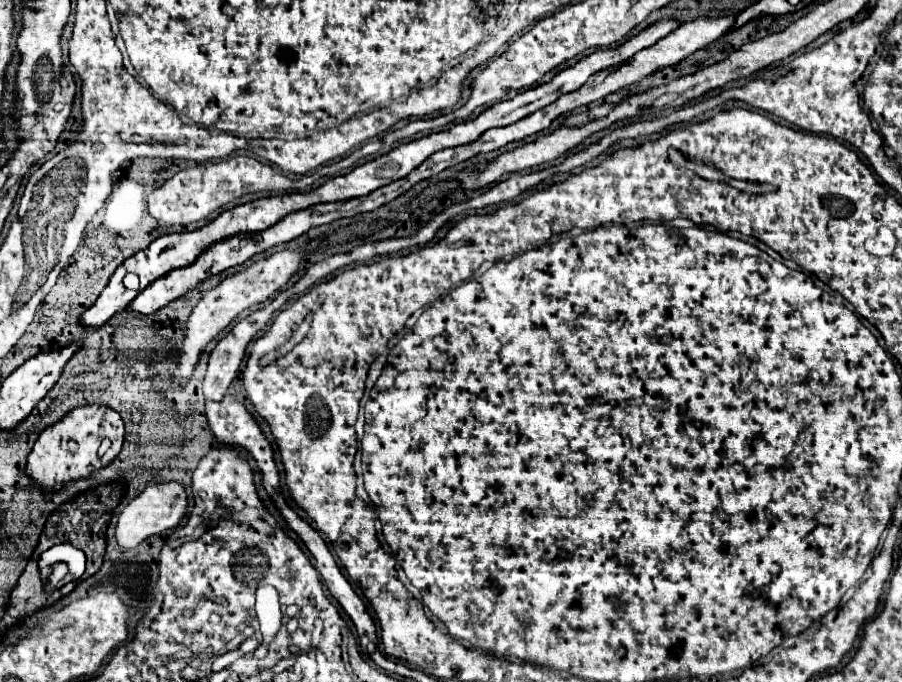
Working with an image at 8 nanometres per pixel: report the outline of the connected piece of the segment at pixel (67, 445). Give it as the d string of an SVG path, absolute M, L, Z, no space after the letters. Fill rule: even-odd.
M100 405L78 407L40 435L32 453L28 455L26 475L44 493L62 491L66 483L78 479L90 479L94 471L110 465L120 453L122 441L124 441L124 423L114 409ZM102 443L104 443L104 455L98 453Z

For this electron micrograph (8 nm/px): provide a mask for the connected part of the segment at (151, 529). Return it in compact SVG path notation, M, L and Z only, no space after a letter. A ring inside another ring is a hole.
M158 483L158 485L148 485L134 501L122 507L116 523L116 541L122 549L134 549L138 547L144 539L156 533L164 533L168 529L174 529L180 519L186 513L186 493L180 483Z

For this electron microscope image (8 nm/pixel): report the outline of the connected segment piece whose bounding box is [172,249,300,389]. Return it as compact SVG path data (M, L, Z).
M288 249L286 251L278 251L278 253L270 255L268 259L262 259L258 263L254 263L246 271L226 277L218 287L214 287L212 291L204 293L204 297L198 301L198 305L194 307L194 311L192 311L188 323L186 323L186 337L182 341L182 347L178 349L180 351L180 361L178 361L176 371L172 373L172 379L174 379L178 389L182 389L184 383L190 381L190 377L194 373L194 367L196 367L202 351L206 349L206 345L220 331L224 331L242 311L264 303L278 289L282 289L288 283L288 279L292 277L292 273L298 269L298 263L300 263L300 253L298 251L288 251Z

